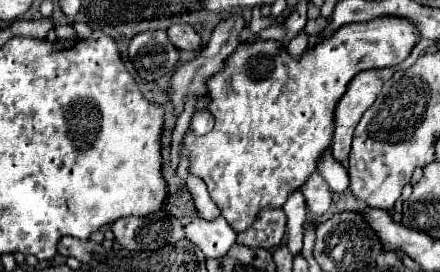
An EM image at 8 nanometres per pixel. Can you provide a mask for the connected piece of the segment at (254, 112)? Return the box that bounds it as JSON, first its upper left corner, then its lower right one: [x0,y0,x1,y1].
[181,17,419,233]

